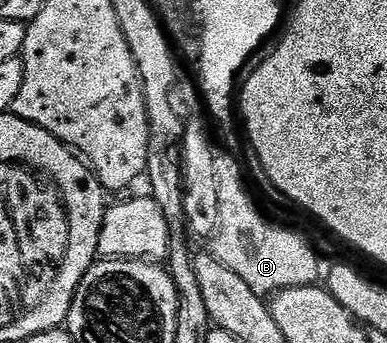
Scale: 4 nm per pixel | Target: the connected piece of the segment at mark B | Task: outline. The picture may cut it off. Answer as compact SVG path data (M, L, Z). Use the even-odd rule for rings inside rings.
M217 155L214 170L218 170L220 183L220 227L214 237L216 259L234 270L234 274L238 274L238 278L242 278L242 282L246 282L250 290L262 297L281 292L283 288L306 288L315 285L319 281L316 279L319 276L321 279L322 276L320 260L316 257L315 250L298 233L264 220L265 213L260 213L252 205L253 197L242 183L241 169L231 156Z

